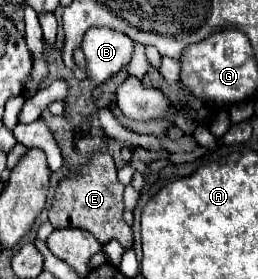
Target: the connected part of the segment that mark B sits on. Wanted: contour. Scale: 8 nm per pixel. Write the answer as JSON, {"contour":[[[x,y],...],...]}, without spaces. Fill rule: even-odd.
{"contour":[[[94,27],[82,39],[86,57],[86,77],[92,83],[104,83],[110,75],[118,73],[132,57],[132,39],[108,27]]]}

